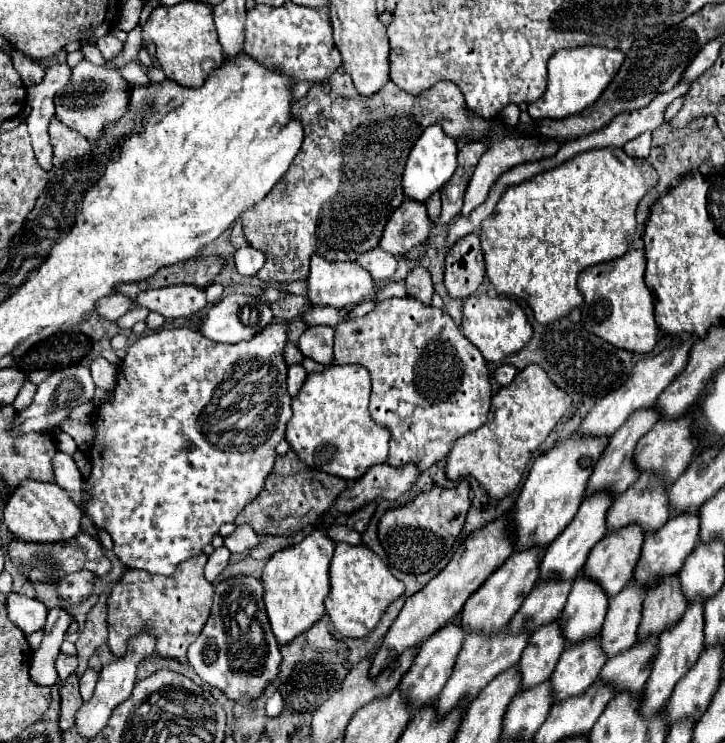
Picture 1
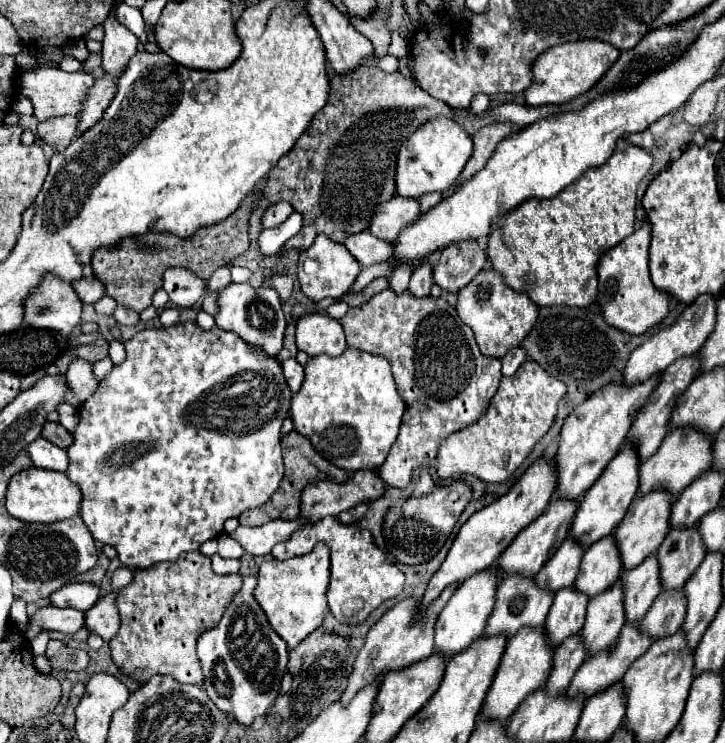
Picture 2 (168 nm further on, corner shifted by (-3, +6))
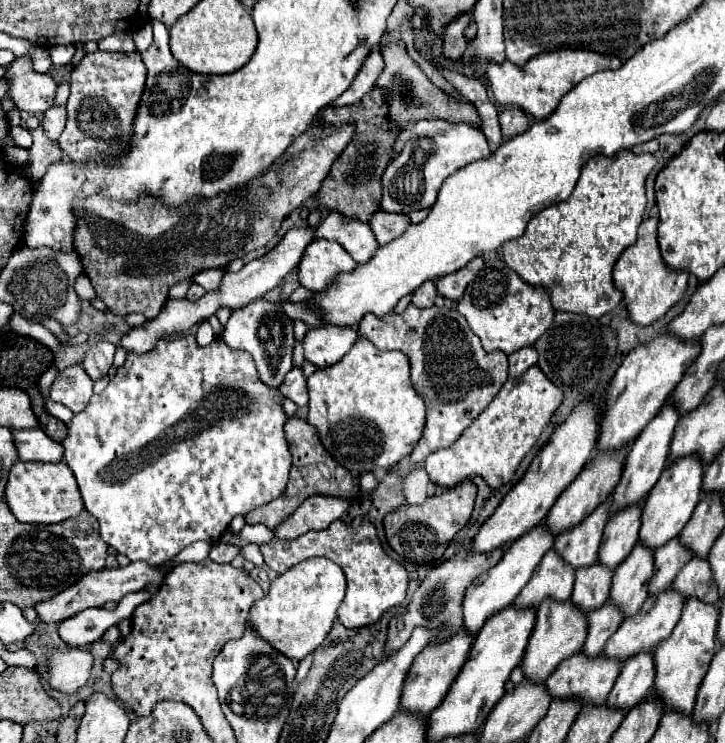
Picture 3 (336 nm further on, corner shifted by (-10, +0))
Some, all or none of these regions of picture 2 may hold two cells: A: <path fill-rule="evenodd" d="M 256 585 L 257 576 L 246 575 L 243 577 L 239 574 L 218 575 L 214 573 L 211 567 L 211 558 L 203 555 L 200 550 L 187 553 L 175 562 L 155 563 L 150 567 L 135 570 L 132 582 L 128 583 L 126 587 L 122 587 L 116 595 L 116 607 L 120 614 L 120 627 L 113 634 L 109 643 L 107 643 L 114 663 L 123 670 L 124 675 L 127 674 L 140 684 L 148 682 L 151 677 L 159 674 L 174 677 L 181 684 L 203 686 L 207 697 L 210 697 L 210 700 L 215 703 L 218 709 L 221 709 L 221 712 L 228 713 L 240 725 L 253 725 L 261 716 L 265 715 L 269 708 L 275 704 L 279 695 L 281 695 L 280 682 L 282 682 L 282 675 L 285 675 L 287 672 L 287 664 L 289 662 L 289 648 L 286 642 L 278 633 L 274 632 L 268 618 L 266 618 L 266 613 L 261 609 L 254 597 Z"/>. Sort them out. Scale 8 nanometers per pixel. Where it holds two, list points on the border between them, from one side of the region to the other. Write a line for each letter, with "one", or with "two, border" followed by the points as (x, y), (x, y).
A: two, border (242, 576), (241, 585), (231, 596), (217, 623), (196, 640), (195, 651), (203, 685)

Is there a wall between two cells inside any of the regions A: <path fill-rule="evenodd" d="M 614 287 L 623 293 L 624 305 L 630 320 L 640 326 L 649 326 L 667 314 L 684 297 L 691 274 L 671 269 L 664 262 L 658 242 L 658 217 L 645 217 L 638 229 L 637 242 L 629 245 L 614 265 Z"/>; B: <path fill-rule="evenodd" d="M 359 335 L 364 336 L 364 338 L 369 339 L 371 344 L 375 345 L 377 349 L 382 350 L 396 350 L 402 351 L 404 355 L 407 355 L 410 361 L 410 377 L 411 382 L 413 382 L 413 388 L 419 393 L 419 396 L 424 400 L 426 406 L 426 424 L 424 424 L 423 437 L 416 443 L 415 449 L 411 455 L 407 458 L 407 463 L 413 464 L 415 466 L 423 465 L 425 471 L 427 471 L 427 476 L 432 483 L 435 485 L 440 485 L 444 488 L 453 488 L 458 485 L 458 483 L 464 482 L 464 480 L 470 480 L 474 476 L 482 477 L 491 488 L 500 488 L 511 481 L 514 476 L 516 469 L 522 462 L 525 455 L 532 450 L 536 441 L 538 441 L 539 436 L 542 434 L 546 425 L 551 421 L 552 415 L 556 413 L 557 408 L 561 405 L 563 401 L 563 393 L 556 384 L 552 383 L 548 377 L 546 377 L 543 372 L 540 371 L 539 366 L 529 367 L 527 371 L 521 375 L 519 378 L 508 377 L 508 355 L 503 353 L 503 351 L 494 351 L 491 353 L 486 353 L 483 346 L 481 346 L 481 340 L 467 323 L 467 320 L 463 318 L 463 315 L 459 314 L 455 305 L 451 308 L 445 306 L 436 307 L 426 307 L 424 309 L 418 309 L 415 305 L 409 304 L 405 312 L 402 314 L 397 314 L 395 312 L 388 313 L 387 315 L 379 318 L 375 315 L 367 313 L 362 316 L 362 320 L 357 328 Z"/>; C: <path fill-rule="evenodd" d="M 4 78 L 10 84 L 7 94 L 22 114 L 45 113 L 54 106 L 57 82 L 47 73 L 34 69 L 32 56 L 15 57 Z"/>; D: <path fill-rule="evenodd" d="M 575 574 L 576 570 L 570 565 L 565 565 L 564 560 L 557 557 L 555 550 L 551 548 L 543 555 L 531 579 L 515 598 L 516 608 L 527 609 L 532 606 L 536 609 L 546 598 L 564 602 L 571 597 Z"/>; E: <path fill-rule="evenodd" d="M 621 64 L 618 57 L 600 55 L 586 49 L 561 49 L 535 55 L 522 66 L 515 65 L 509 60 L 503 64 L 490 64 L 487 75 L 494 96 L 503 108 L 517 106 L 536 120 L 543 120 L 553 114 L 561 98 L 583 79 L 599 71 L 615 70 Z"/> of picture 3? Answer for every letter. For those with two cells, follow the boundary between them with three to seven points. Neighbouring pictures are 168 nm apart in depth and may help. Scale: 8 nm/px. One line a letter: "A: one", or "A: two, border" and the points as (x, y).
A: one
B: two, border (508, 377), (494, 397), (462, 433), (449, 446), (434, 450), (424, 460), (423, 464)
C: one
D: one
E: one

